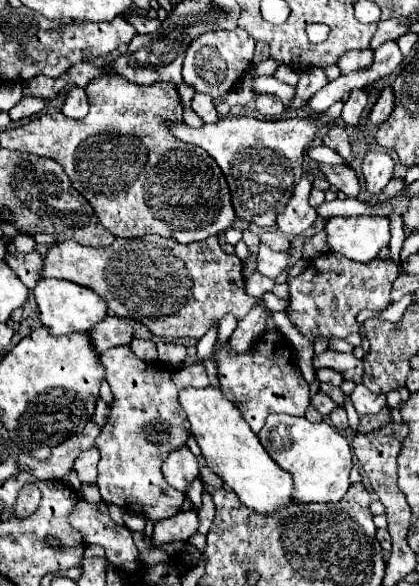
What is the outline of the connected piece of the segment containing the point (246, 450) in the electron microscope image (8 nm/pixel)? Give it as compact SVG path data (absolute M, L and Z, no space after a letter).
M210 385L204 389L182 389L178 401L188 415L192 425L190 429L202 449L206 465L240 497L246 507L268 517L280 511L280 507L296 503L292 501L292 475L286 469L280 469L276 461L272 461L272 457L260 445L258 435L252 433L252 429L246 425L238 407L230 403L220 389Z

